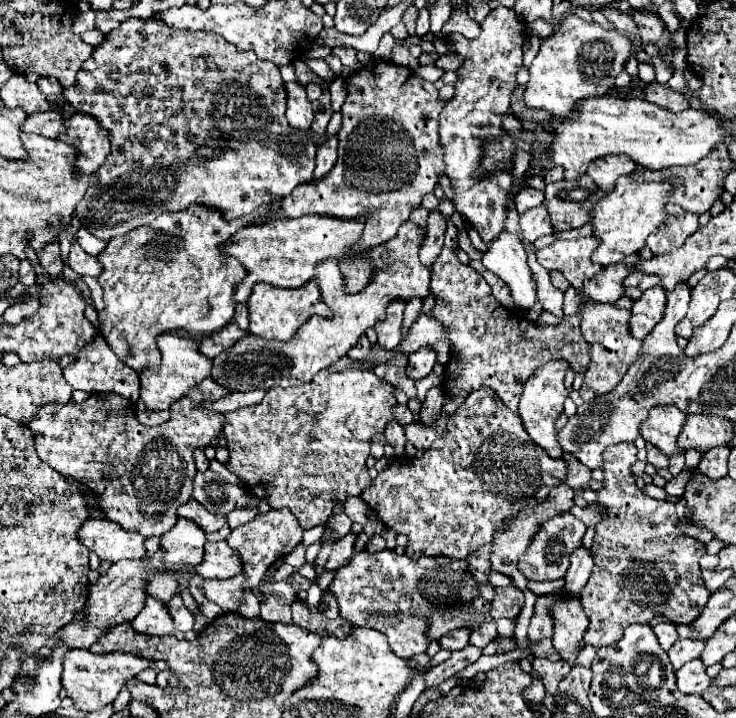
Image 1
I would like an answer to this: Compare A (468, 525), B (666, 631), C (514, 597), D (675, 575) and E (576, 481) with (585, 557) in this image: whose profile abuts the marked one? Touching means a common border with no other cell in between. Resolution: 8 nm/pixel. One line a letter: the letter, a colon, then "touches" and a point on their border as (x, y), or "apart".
A: apart
B: apart
C: apart
D: touches (591, 571)
E: apart

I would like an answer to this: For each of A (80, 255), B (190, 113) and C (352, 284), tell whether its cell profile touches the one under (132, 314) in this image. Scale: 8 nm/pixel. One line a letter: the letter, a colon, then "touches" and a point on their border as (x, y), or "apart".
A: touches (101, 266)
B: touches (216, 209)
C: touches (236, 258)

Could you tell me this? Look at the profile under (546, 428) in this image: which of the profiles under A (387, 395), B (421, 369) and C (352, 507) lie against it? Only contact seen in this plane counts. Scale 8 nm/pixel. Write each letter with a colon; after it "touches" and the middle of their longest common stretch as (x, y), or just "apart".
A: apart
B: apart
C: apart

